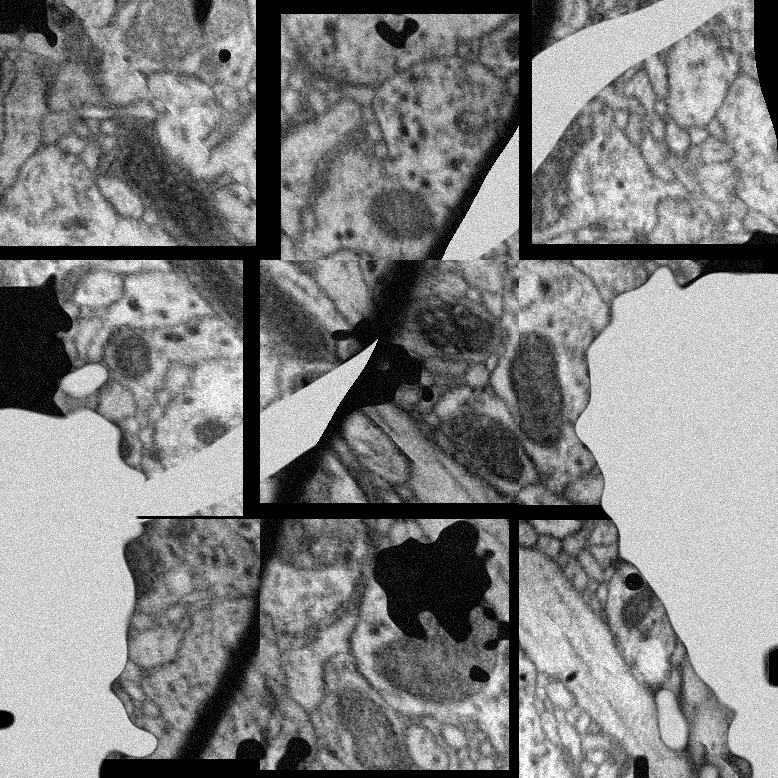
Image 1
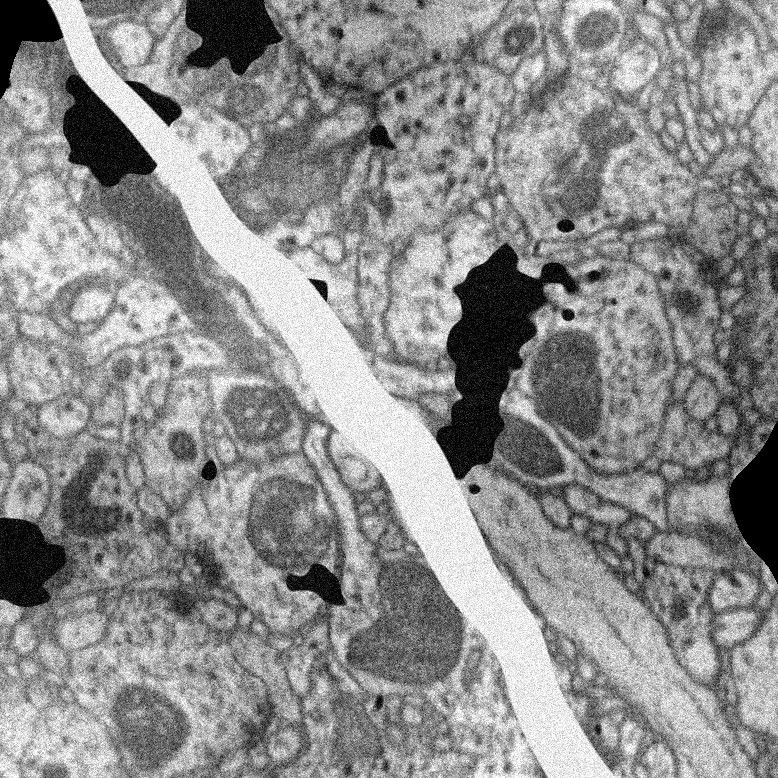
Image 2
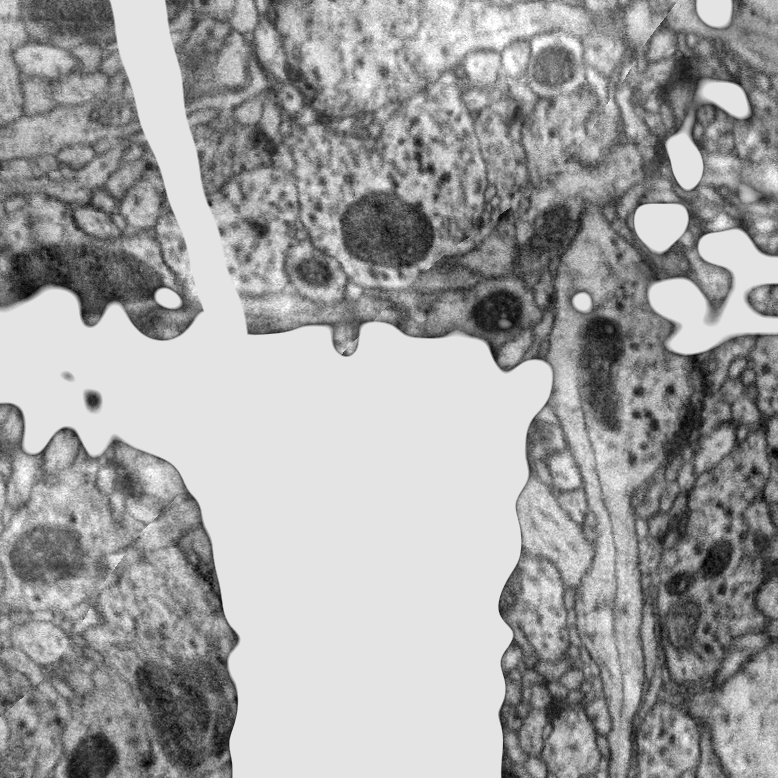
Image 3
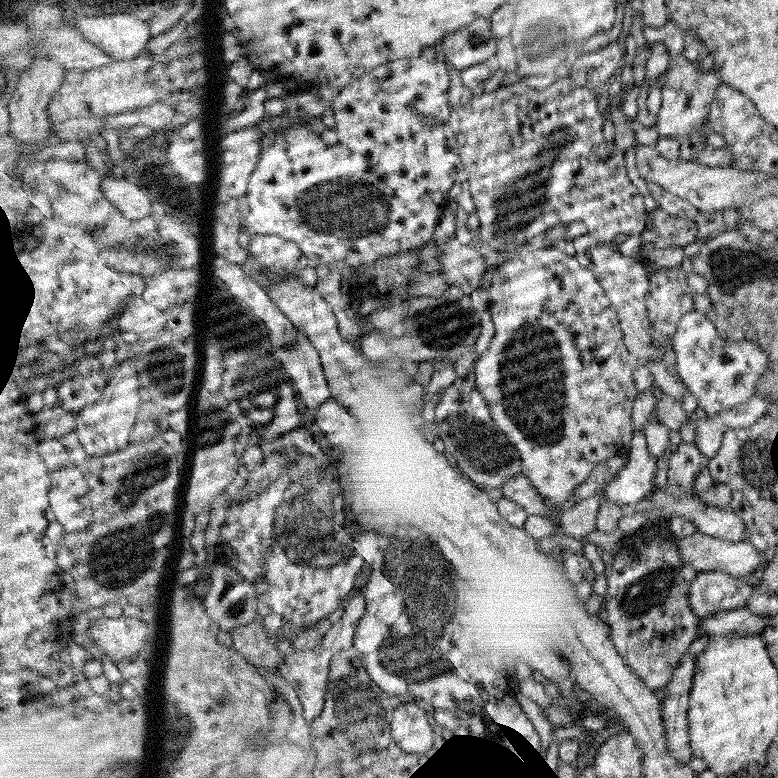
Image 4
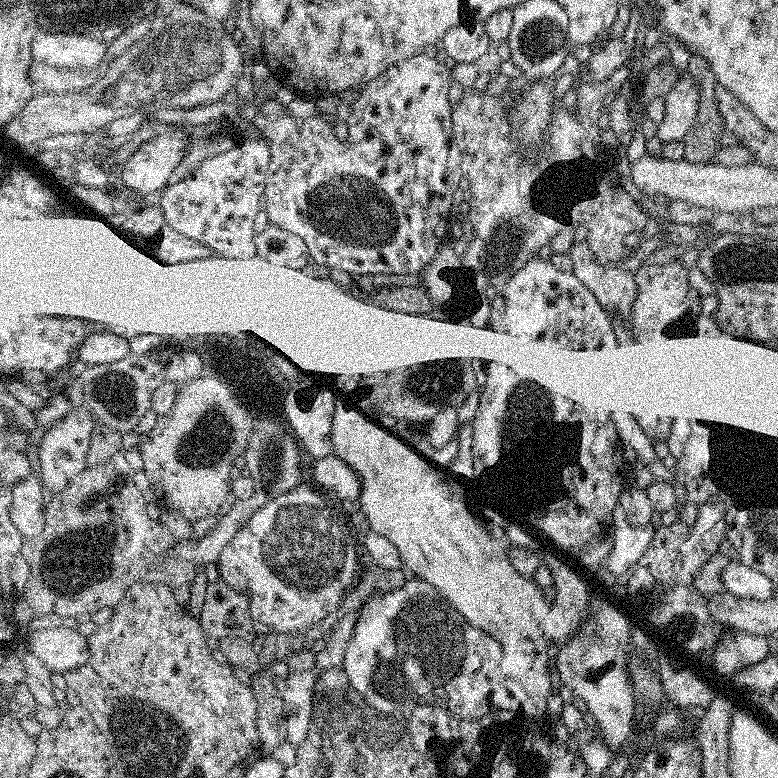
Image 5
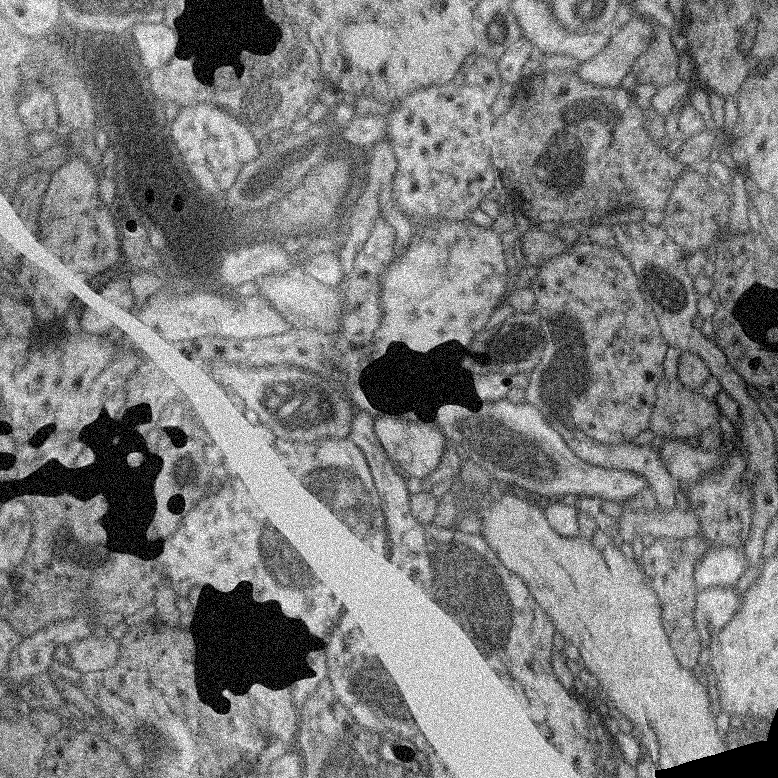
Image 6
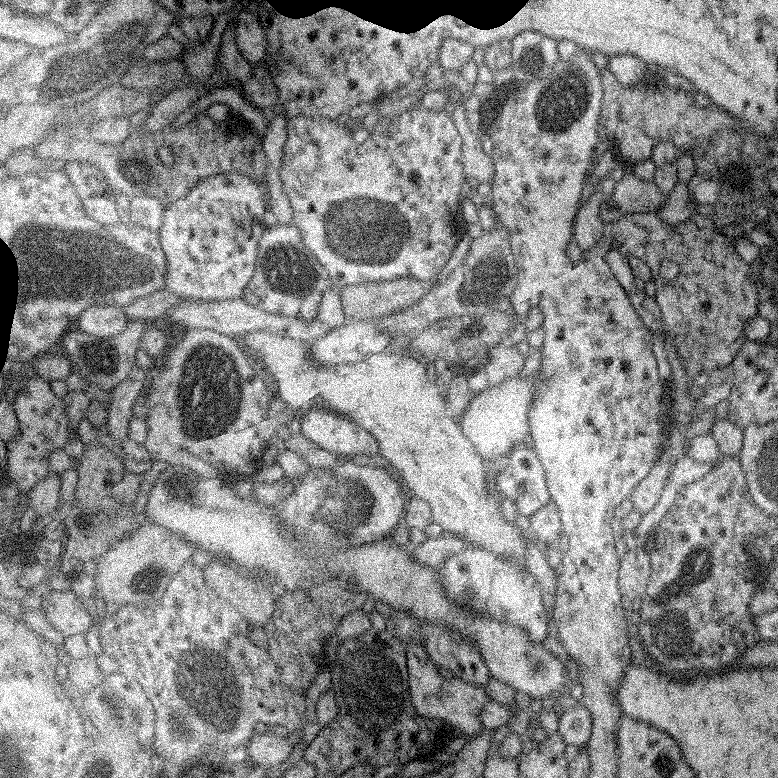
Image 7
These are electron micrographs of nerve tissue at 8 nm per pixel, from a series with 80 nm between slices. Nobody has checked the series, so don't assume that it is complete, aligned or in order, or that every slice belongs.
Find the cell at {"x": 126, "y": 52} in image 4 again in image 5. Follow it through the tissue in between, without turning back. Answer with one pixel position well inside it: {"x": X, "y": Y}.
{"x": 80, "y": 53}

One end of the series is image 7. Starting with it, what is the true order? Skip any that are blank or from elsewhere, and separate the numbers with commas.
7, 3, 5, 4, 1, 2, 6

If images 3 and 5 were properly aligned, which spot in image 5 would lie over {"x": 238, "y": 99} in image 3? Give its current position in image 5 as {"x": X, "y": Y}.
{"x": 209, "y": 87}

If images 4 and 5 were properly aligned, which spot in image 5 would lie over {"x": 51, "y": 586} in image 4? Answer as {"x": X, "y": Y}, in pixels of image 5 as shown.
{"x": 3, "y": 598}

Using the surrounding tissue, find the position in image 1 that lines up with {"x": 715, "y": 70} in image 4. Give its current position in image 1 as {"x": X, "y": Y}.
{"x": 727, "y": 60}

